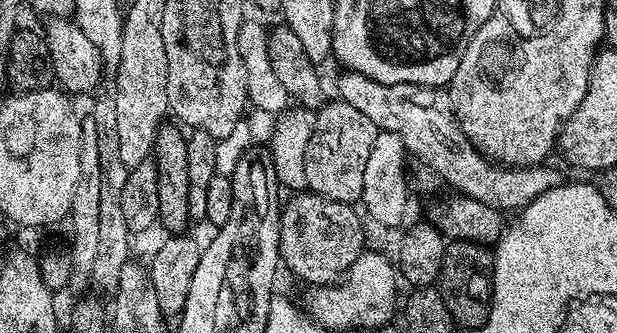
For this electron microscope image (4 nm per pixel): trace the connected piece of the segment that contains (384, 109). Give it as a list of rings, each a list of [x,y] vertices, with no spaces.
[[[345,71],[337,79],[337,91],[340,102],[359,109],[378,129],[395,133],[403,141],[406,152],[419,162],[426,162],[435,169],[435,173],[442,179],[446,188],[454,192],[471,197],[483,205],[487,205],[502,213],[516,212],[531,201],[535,201],[543,193],[561,186],[563,176],[550,165],[536,167],[507,167],[490,161],[482,152],[473,146],[471,140],[463,133],[456,115],[453,114],[453,102],[449,99],[448,90],[439,87],[424,87],[414,83],[400,83],[399,85],[383,85],[379,81],[371,81],[371,77],[363,77],[354,71]]]

